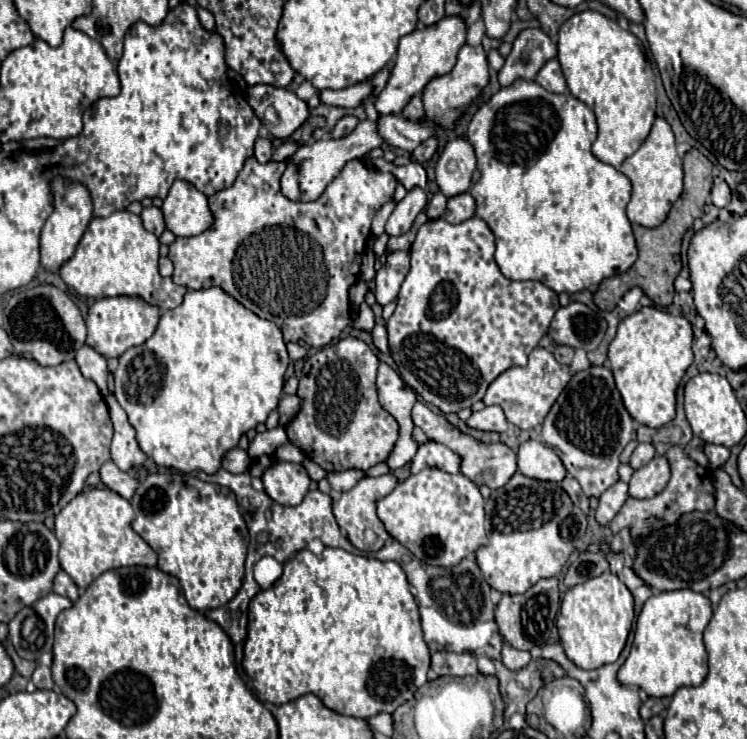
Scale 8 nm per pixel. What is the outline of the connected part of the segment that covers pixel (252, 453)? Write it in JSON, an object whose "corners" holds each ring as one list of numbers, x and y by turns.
{"corners":[[278,426,274,430,266,430,262,434,256,434,254,440,250,440,246,452,248,452,250,458,260,458,262,454,272,456,276,452,276,448,282,446,282,444,286,444,286,442,288,442,286,432,284,432,282,426]]}

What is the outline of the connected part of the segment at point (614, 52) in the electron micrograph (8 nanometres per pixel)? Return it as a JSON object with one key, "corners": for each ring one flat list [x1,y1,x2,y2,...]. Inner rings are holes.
{"corners":[[584,10,568,18,560,28,558,60,572,96,588,104,598,120,598,138,592,154,618,168,640,148,656,118,656,84,650,62,640,50,640,40,594,10]]}

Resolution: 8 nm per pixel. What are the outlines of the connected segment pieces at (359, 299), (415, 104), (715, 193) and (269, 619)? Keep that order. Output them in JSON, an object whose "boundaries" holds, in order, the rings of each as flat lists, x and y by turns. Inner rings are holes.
{"boundaries":[[[357,280,351,287,349,301,353,307,358,307,365,301,365,295,368,291,368,285,363,280]],[[414,96,410,98,410,102,404,106,404,110,400,112,402,118,408,118,408,120,416,120,416,118,422,118,424,116,424,108,422,108,422,100,420,96]],[[720,180,720,182,716,182,716,184,712,186,712,196,710,196,710,200,712,200,712,204,718,206,718,208,728,206,728,202,730,202,730,188,728,188,728,184,726,184,724,180]],[[324,548,322,554,312,554,310,550,300,550,292,560,284,562,284,574,268,588,268,590,260,590,252,600,250,600,248,608,248,638,246,638,246,646,244,646,244,660,242,660,244,672,254,688,256,688,256,696,262,702,270,702,270,704,286,704,298,696,304,694,316,694,330,710,344,714,344,716,354,716,354,718,370,718,378,712,388,712,392,714,400,704,408,702,414,692,426,684,426,674,430,668,430,654,428,654,428,646,422,638,422,628,420,614,418,614,418,606,414,596,410,594,410,584,408,578,404,574,404,570,400,568,400,564,396,562,382,562,370,556,358,556,358,554,350,554,342,548],[308,564,318,564,318,572,312,572,308,568]]]}

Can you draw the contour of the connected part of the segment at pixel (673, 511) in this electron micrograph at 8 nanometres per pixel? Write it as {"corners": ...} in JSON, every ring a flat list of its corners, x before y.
{"corners":[[672,446,666,452,666,458,668,458,670,468,672,468,672,478,668,482,668,486,660,494,656,494,654,498,648,498,648,500,626,500,624,508,614,516,614,520,610,524,614,534,618,534,622,528,630,528,632,530,632,538,644,538,650,532,654,532,654,530,658,530,658,528,662,528,666,524,674,524,686,512,692,512,692,510,710,512,714,508,712,472,708,468,702,468,694,460,690,460,680,446]]}

